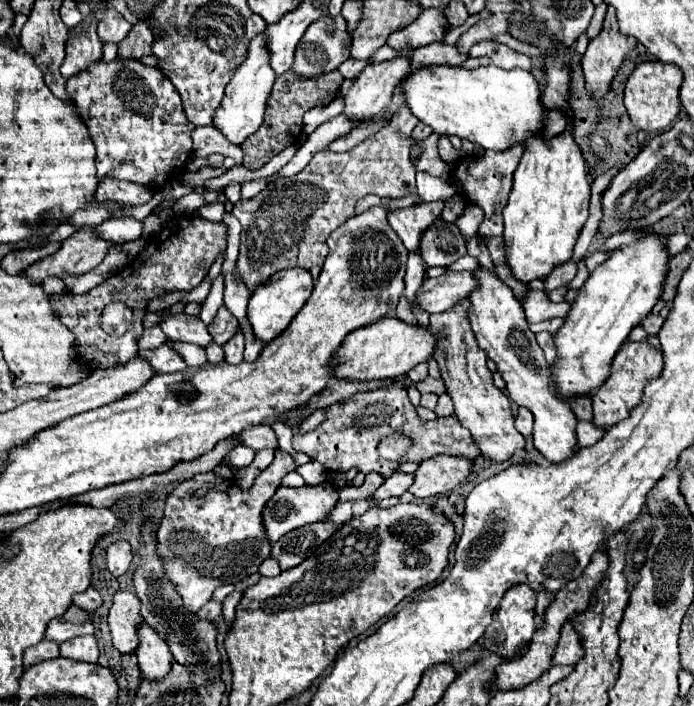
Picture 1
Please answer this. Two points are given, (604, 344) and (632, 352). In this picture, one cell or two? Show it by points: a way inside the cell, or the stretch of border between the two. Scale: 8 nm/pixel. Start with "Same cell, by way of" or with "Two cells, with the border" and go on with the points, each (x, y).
Two cells, with the border (590, 397), (598, 387), (604, 385), (608, 380), (608, 377), (611, 375), (614, 357), (620, 350), (620, 347), (627, 341)

